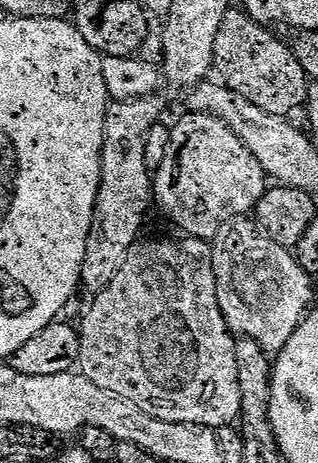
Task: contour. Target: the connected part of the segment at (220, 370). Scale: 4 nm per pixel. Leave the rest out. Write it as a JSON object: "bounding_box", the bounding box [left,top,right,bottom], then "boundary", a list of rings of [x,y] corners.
{"bounding_box":[79,236,241,431],"boundary":[[[182,236],[181,241],[145,241],[134,245],[133,250],[127,255],[127,259],[123,263],[123,267],[119,271],[119,275],[115,275],[115,279],[105,289],[102,289],[100,293],[96,294],[93,299],[93,306],[85,313],[85,318],[82,319],[81,325],[79,324],[79,332],[81,334],[81,359],[79,362],[79,369],[82,374],[85,375],[91,383],[95,383],[97,387],[105,388],[108,392],[114,393],[119,397],[125,398],[135,405],[138,409],[141,409],[149,416],[153,416],[157,420],[163,420],[167,423],[173,424],[189,424],[199,425],[203,428],[214,429],[216,431],[223,430],[224,425],[229,425],[238,420],[241,415],[241,396],[239,395],[239,363],[235,359],[235,351],[237,350],[237,341],[235,340],[235,334],[230,329],[229,324],[225,322],[225,316],[223,311],[219,307],[219,295],[217,294],[217,276],[215,275],[215,267],[213,266],[213,251],[214,246],[207,241],[200,241],[197,237]]]}

